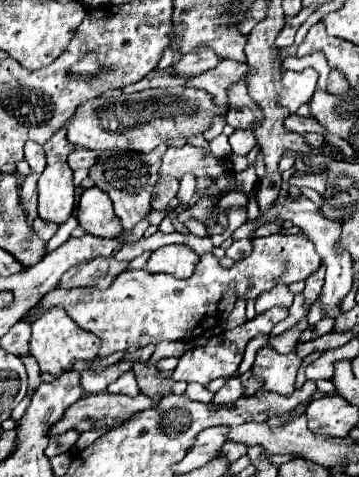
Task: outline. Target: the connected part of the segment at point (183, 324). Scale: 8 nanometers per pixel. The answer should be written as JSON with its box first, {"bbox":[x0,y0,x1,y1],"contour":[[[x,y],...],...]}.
{"bbox":[39,233,321,357],"contour":[[[295,233],[295,235],[269,235],[269,237],[253,237],[251,239],[253,245],[253,253],[247,259],[237,261],[231,269],[223,269],[217,261],[217,257],[213,253],[205,253],[201,255],[201,261],[197,263],[197,269],[193,273],[193,277],[189,279],[175,279],[169,277],[169,273],[145,273],[145,269],[139,271],[123,271],[121,275],[117,275],[117,279],[113,281],[115,287],[111,285],[105,291],[99,289],[53,289],[49,291],[41,301],[39,301],[39,311],[45,313],[53,307],[67,307],[67,315],[71,315],[71,307],[73,307],[73,317],[77,321],[77,325],[85,331],[91,331],[97,335],[99,331],[99,339],[101,339],[101,353],[99,357],[109,357],[117,351],[125,351],[133,345],[137,347],[145,347],[149,343],[157,343],[157,341],[191,341],[203,335],[207,329],[211,329],[213,325],[217,325],[219,321],[219,301],[223,297],[225,291],[235,291],[237,299],[257,299],[261,293],[273,289],[277,283],[283,285],[291,285],[295,281],[305,281],[311,273],[315,273],[321,265],[321,257],[315,253],[315,245],[303,235],[303,233]]]}

